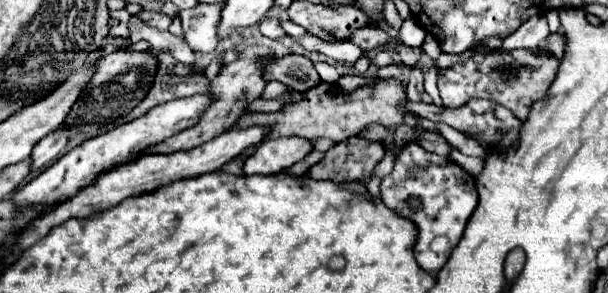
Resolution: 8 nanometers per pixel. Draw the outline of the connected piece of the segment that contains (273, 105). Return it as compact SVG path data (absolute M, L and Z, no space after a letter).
M258 98L256 102L250 102L244 110L246 112L278 112L280 108L284 106L284 100L264 100L264 98Z

